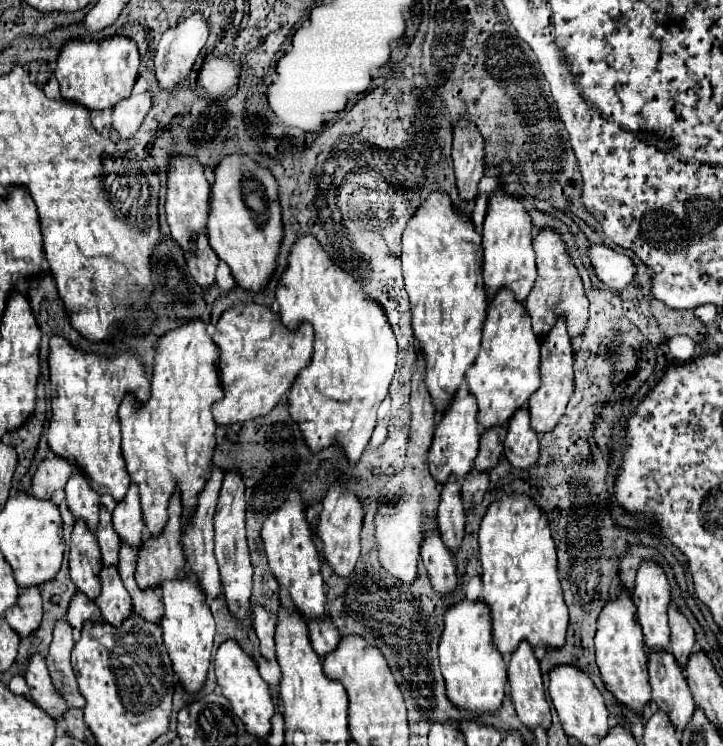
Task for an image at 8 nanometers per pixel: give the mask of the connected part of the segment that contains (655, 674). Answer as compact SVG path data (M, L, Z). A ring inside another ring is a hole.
M652 651L648 655L648 673L652 685L652 701L670 715L676 729L684 729L694 713L694 699L690 695L682 667L670 651Z

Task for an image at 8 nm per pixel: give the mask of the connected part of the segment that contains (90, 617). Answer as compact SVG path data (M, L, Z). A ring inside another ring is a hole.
M82 591L74 593L74 599L70 601L68 613L66 613L66 621L74 627L74 629L82 629L84 621L98 621L102 619L96 603L92 599L88 599L86 595L82 595Z

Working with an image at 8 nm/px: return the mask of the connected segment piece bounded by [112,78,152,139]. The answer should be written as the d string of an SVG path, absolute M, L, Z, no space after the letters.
M139 78L128 99L118 101L112 113L112 127L120 139L130 139L142 125L146 113L150 111L150 93L145 79Z

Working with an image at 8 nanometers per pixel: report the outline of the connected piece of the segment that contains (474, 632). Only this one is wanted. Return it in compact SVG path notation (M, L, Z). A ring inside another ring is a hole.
M462 599L444 615L444 631L440 637L440 669L446 681L448 699L462 709L474 713L496 711L504 699L506 663L496 649L492 637L492 611L482 599Z

